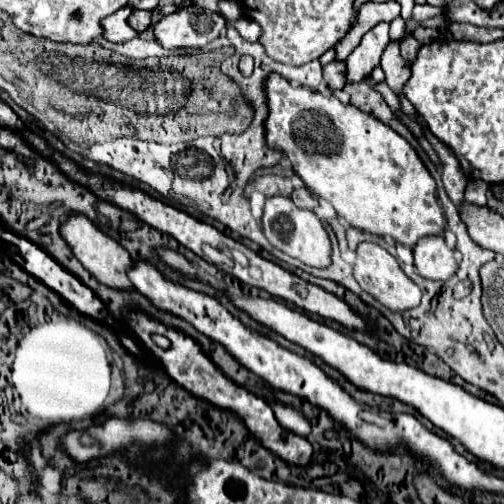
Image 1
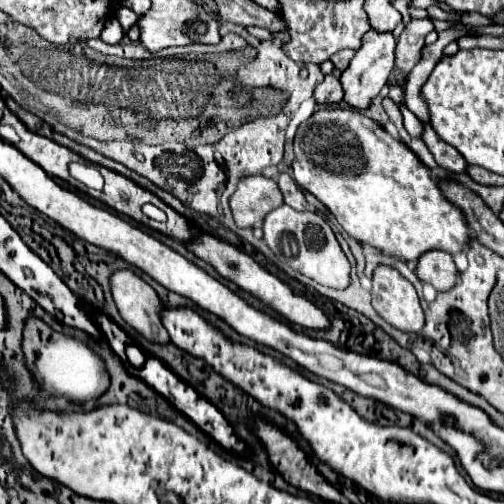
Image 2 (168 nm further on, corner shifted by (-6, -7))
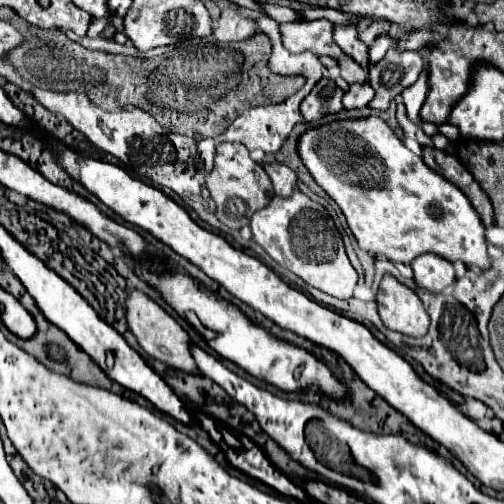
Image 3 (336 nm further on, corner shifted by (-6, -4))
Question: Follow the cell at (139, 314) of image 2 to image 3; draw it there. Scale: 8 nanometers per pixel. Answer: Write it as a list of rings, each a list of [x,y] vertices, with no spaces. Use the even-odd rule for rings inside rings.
[[[131,292],[131,296],[127,298],[127,322],[129,322],[129,328],[131,332],[135,334],[139,346],[151,356],[151,358],[157,358],[161,362],[165,362],[167,366],[171,368],[177,368],[177,370],[183,370],[187,374],[195,374],[195,376],[201,376],[197,364],[195,364],[195,358],[189,350],[191,346],[191,340],[187,336],[187,332],[159,306],[155,304],[151,298],[147,298],[143,292]]]

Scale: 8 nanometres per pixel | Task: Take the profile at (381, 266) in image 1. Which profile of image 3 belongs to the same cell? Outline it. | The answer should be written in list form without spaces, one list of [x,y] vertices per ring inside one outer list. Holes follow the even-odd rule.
[[[389,274],[383,276],[381,280],[377,292],[377,306],[379,306],[381,320],[389,330],[413,338],[427,334],[429,314],[423,308],[419,296]]]

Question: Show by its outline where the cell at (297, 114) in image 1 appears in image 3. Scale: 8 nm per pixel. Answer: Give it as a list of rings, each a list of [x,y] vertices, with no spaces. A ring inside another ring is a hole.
[[[379,118],[339,120],[315,130],[309,130],[299,140],[299,154],[309,168],[315,182],[339,204],[351,232],[357,238],[361,250],[377,256],[383,254],[391,262],[411,264],[421,254],[437,254],[449,262],[461,260],[469,268],[487,270],[491,258],[487,254],[487,238],[481,216],[475,212],[467,196],[441,174],[435,174],[421,156],[405,148],[395,136],[391,126]]]

